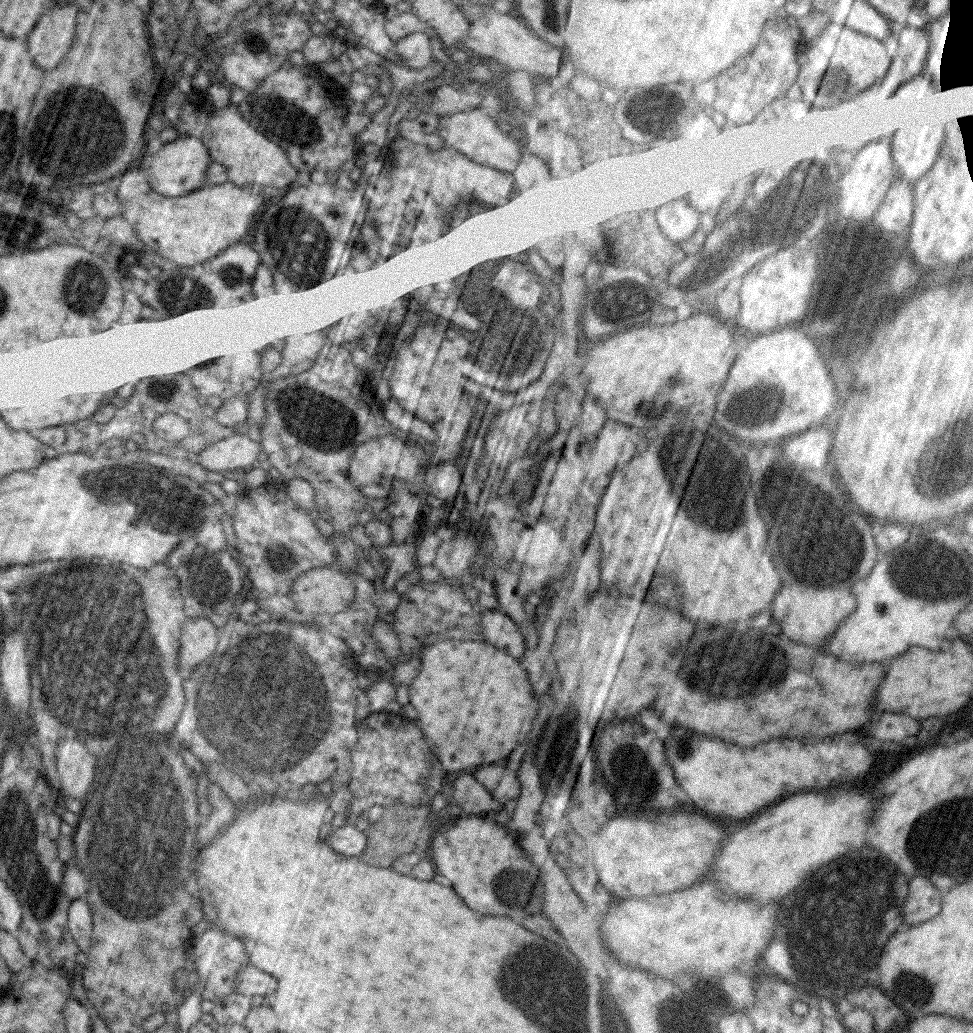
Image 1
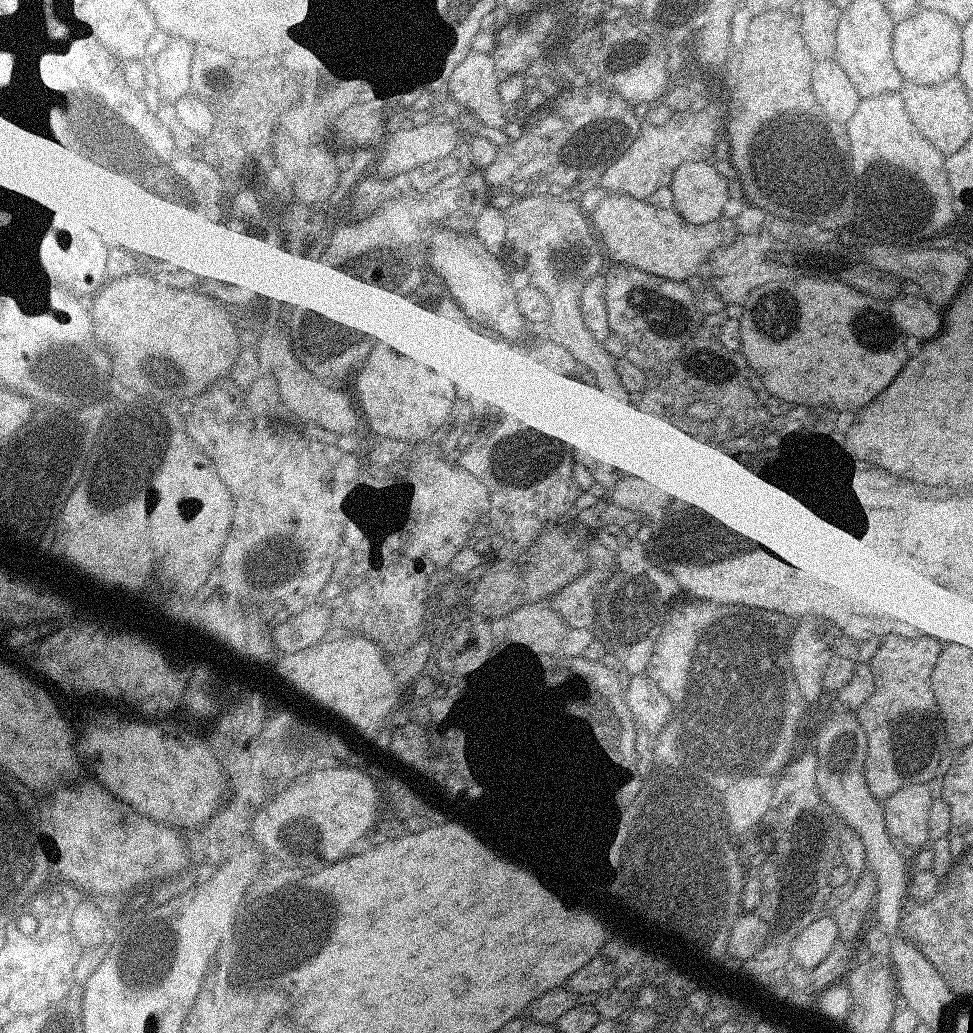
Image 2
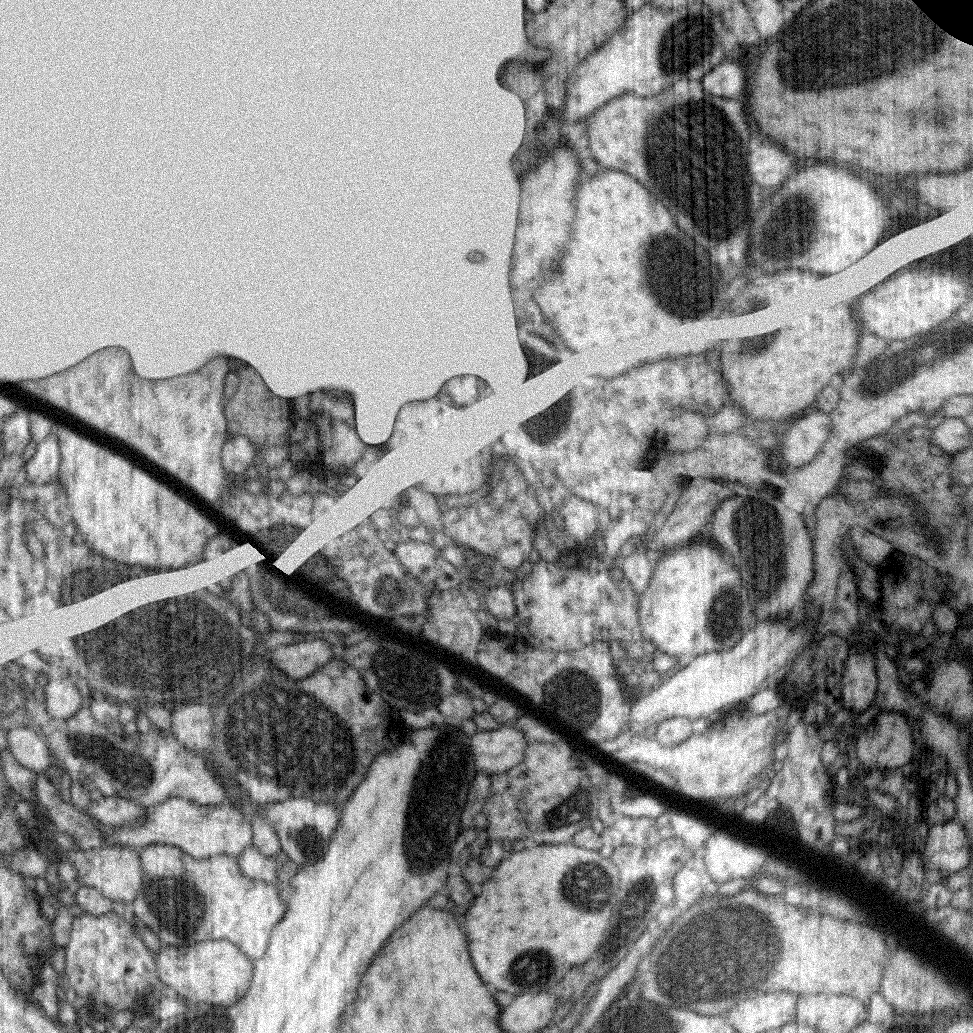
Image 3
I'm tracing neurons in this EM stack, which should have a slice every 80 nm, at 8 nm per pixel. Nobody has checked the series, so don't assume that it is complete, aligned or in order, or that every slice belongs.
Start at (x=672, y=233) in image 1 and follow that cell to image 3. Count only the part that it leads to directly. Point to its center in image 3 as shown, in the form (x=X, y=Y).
(x=951, y=435)

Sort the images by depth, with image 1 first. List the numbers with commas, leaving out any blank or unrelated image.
1, 2, 3

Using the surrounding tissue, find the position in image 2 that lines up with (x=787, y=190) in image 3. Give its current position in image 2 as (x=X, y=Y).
(x=19, y=382)

